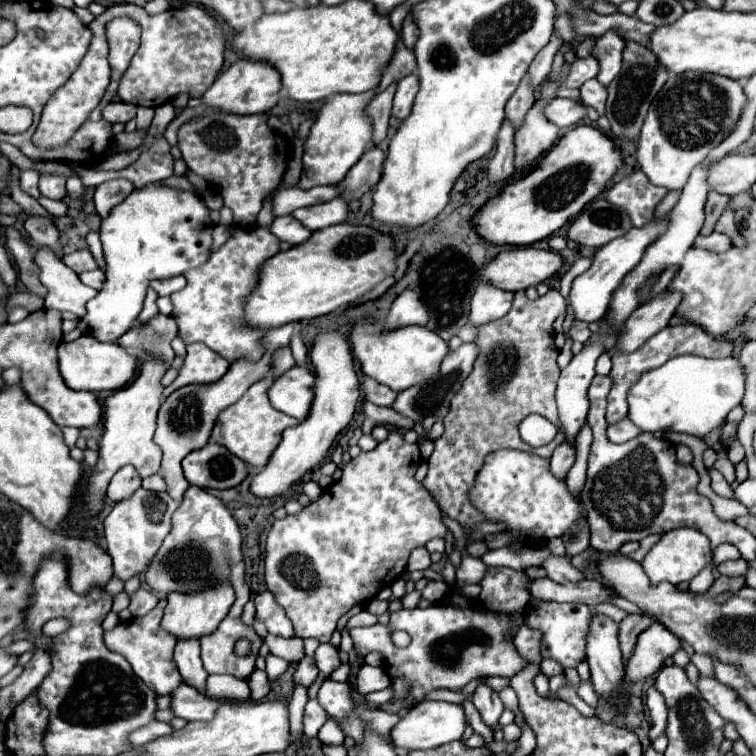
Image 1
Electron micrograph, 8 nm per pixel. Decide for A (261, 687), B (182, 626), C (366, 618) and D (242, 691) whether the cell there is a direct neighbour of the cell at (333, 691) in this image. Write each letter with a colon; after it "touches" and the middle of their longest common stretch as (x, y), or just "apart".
A: apart
B: apart
C: apart
D: apart

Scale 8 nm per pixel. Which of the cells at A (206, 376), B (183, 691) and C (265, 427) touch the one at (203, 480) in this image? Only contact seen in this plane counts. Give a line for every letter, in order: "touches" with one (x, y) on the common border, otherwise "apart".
A: apart
B: apart
C: touches (231, 452)

